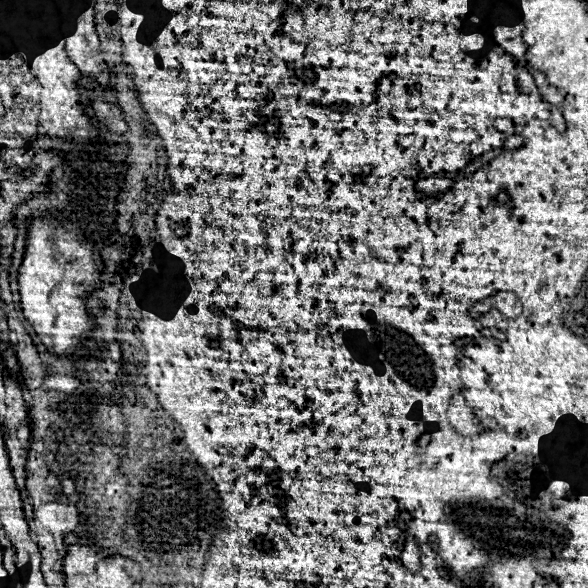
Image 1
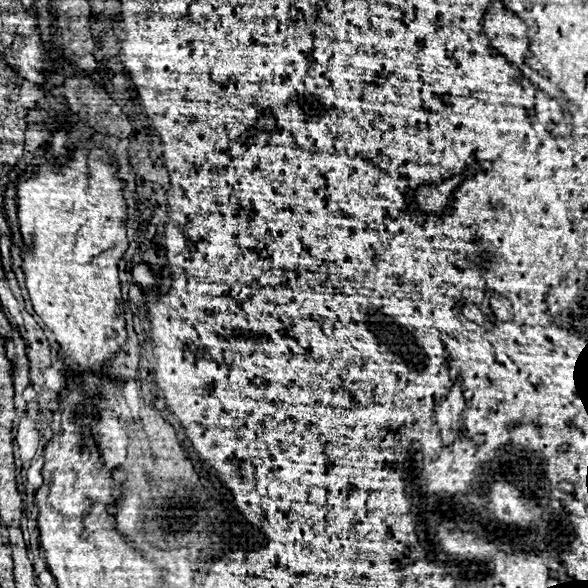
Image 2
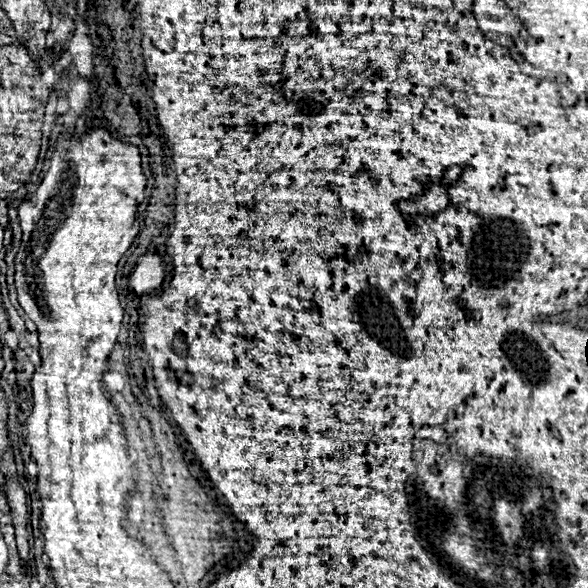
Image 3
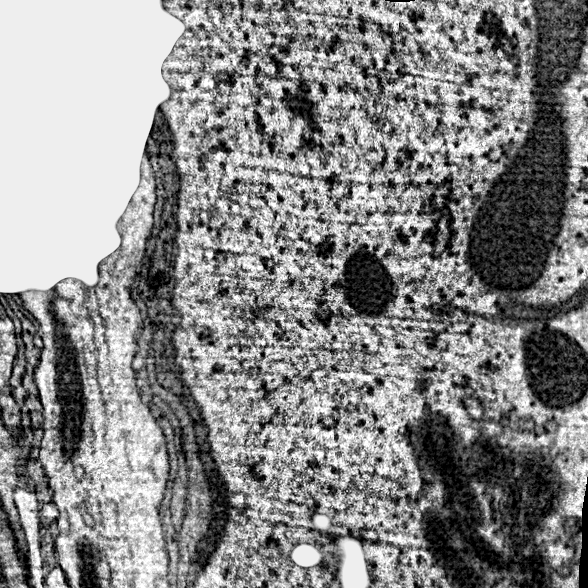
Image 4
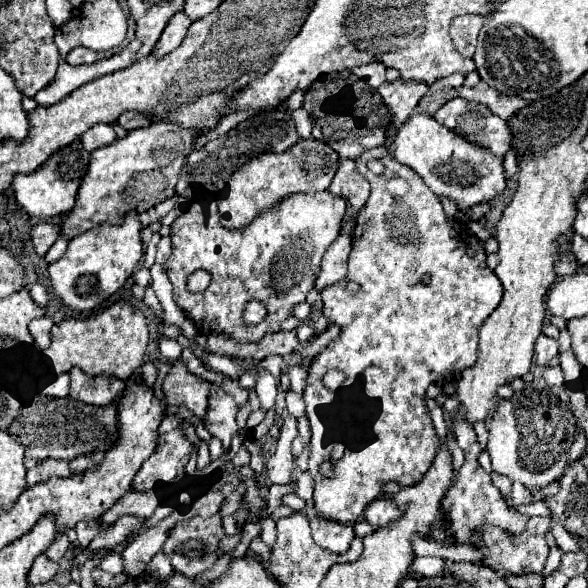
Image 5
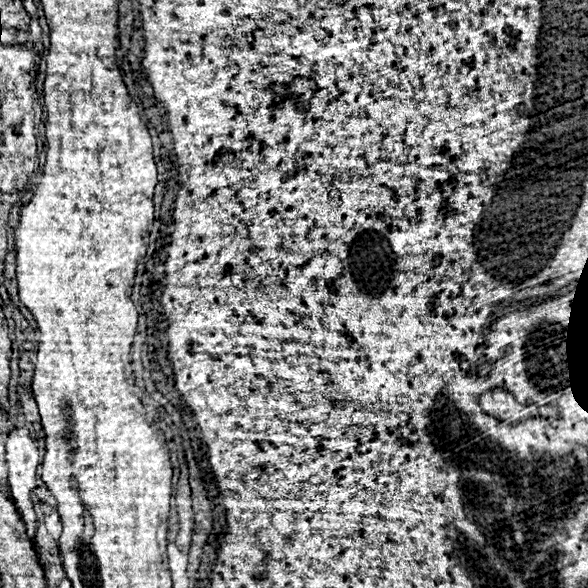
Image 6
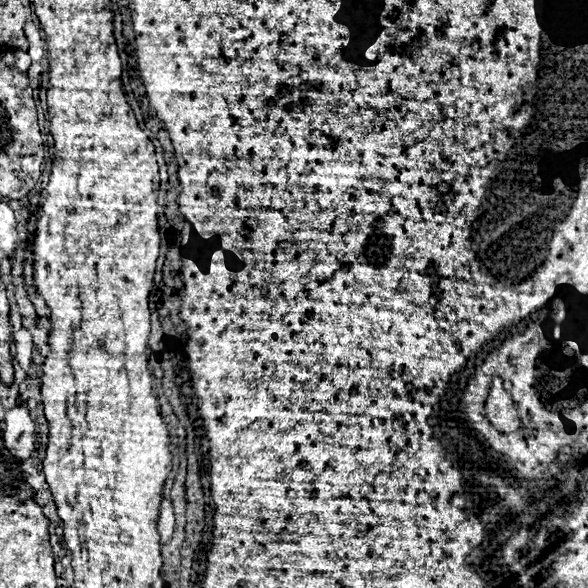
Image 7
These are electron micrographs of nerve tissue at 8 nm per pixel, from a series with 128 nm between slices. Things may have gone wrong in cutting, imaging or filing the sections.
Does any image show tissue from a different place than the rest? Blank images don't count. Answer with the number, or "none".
5

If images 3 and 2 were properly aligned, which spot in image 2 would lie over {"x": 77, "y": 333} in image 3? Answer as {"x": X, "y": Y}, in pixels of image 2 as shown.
{"x": 91, "y": 339}

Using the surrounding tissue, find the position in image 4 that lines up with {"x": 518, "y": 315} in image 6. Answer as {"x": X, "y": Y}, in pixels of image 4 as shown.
{"x": 527, "y": 326}

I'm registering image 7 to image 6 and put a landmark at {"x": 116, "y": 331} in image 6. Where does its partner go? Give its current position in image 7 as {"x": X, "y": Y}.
{"x": 127, "y": 328}

